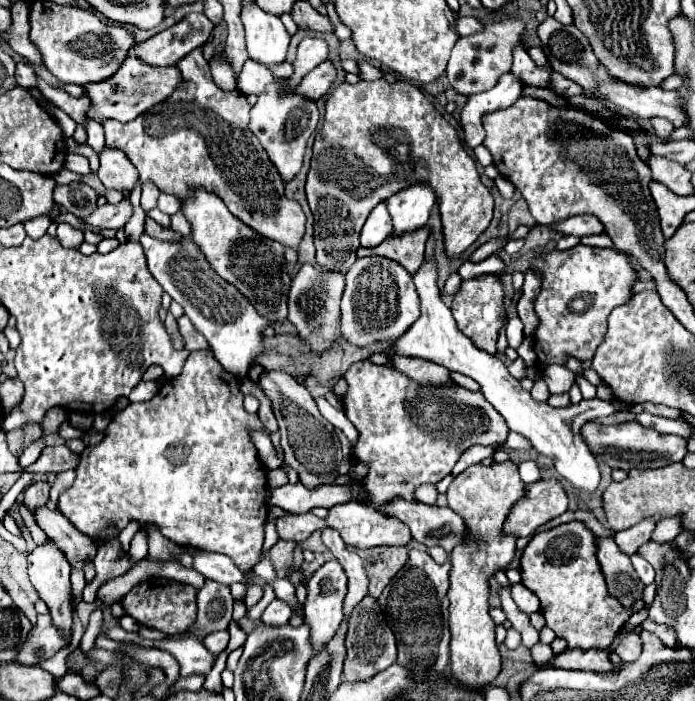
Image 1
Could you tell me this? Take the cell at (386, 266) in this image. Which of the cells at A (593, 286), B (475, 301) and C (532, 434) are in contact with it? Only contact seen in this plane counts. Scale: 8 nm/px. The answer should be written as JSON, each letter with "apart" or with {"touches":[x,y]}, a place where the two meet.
{"A":"apart","B":"apart","C":{"touches":[419,304]}}

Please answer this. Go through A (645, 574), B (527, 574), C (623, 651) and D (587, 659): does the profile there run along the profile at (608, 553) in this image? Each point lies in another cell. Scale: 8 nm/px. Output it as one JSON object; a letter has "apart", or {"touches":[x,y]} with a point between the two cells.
{"A":{"touches":[636,572]},"B":{"touches":[604,578]},"C":"apart","D":"apart"}

